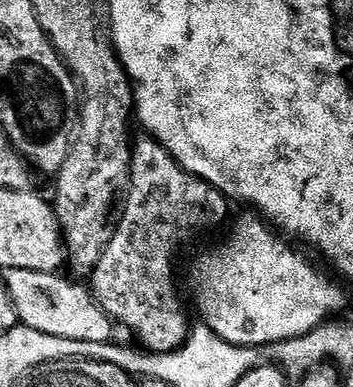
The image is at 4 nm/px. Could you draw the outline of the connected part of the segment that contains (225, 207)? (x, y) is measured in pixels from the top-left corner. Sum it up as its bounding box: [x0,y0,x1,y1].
[88,135,231,353]

